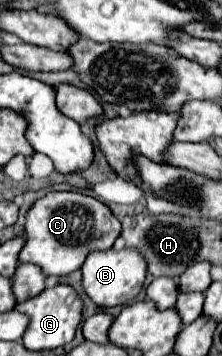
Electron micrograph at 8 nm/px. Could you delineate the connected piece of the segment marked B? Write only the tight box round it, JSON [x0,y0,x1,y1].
[81,248,147,308]

